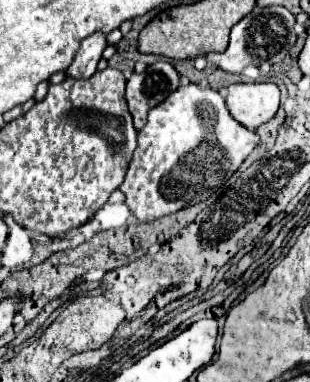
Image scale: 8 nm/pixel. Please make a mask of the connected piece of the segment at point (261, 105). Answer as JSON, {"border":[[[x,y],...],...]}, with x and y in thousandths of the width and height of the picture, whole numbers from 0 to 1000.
{"border":[[[884,215],[742,220],[729,230],[729,283],[742,304],[800,340],[858,325],[897,293],[903,230]]]}

